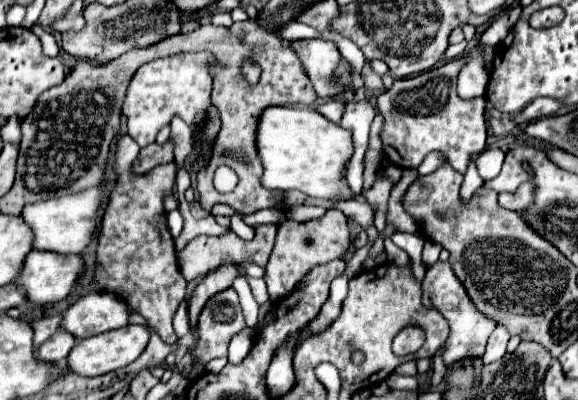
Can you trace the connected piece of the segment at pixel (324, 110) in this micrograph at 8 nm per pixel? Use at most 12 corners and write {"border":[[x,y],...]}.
{"border":[[329,100],[317,108],[331,122],[339,122],[345,102]]}

